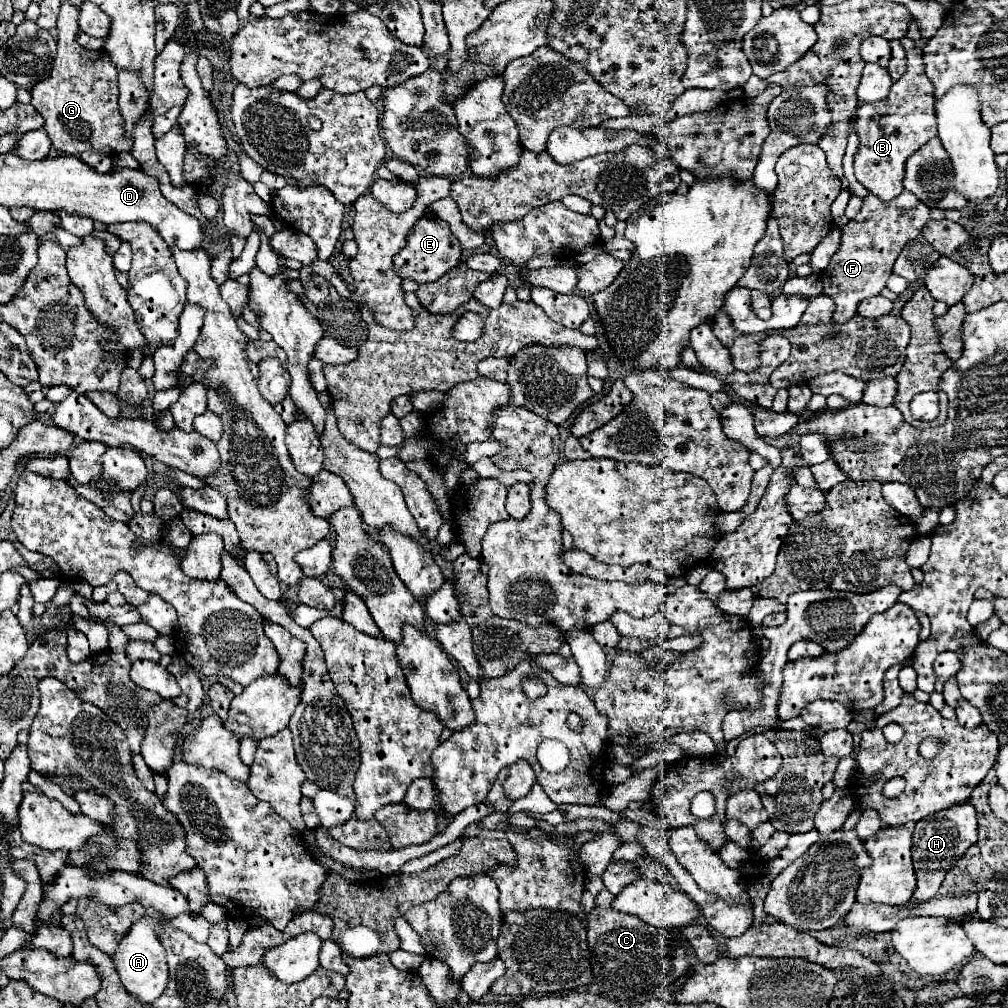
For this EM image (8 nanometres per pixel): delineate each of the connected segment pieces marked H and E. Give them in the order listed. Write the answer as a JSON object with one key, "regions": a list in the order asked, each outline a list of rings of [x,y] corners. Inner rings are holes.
{"regions":[[[[964,802],[958,806],[952,806],[948,810],[938,812],[934,818],[928,816],[920,820],[914,826],[914,838],[912,838],[912,858],[914,858],[914,870],[916,870],[916,890],[913,898],[916,904],[928,902],[936,896],[946,872],[958,862],[958,858],[964,856],[964,852],[978,842],[978,822],[976,822],[976,810],[972,804]]],[[[422,216],[418,220],[418,226],[414,226],[414,230],[408,234],[406,246],[394,256],[394,272],[400,278],[404,278],[404,280],[414,280],[418,284],[434,282],[440,276],[444,276],[450,268],[458,266],[460,264],[460,256],[462,256],[460,242],[450,232],[448,224],[438,220],[438,218]]]]}

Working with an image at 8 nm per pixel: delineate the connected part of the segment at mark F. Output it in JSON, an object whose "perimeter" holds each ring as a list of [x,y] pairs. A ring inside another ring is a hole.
{"perimeter":[[[902,190],[902,194],[890,202],[882,202],[880,198],[868,194],[856,218],[842,228],[842,242],[822,272],[824,294],[836,302],[836,312],[832,316],[834,324],[848,322],[856,314],[860,300],[880,294],[902,248],[920,234],[926,222],[942,218],[944,210],[928,208],[908,190]]]}

